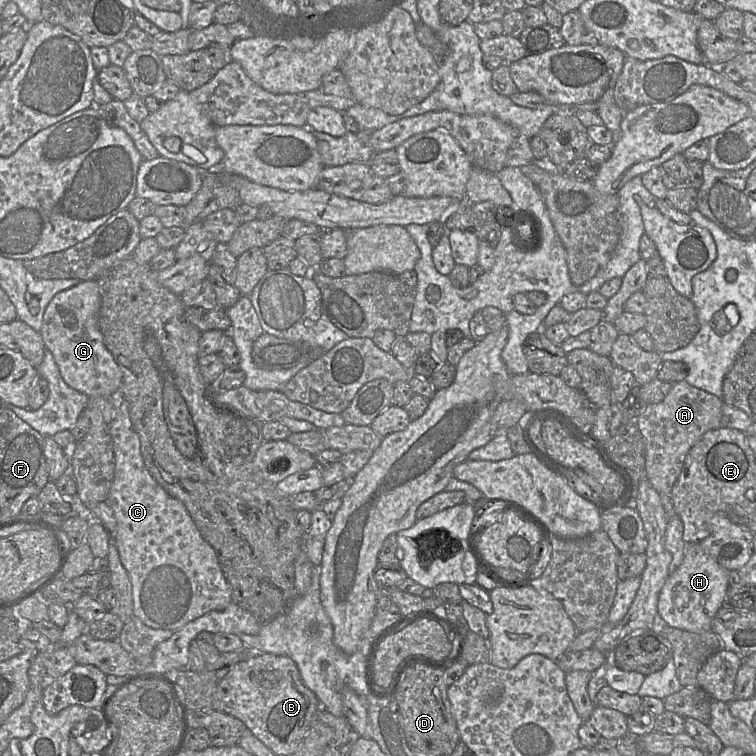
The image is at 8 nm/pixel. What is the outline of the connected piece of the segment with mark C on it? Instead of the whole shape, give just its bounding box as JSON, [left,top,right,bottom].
[107,399,232,631]

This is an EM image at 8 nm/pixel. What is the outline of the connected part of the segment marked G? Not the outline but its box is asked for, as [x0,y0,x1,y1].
[41,278,122,398]

